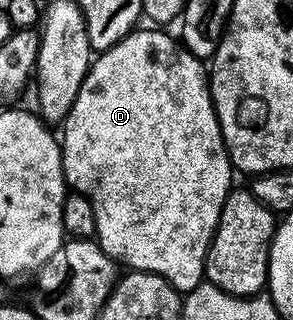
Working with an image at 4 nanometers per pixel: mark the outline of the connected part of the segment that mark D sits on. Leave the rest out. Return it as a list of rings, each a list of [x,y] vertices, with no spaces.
[[[134,29],[123,41],[111,45],[111,49],[100,52],[89,64],[89,72],[79,89],[76,101],[71,105],[68,117],[65,118],[63,130],[60,132],[61,164],[65,170],[66,184],[76,194],[85,195],[87,201],[95,209],[95,225],[97,226],[96,242],[118,264],[135,271],[149,271],[152,275],[163,277],[179,293],[194,291],[205,279],[205,258],[209,252],[209,242],[217,228],[225,198],[234,186],[235,168],[229,162],[229,151],[225,147],[225,138],[221,136],[221,126],[217,120],[217,111],[213,107],[213,97],[209,94],[209,80],[202,60],[193,56],[176,38],[164,35],[164,30]]]

